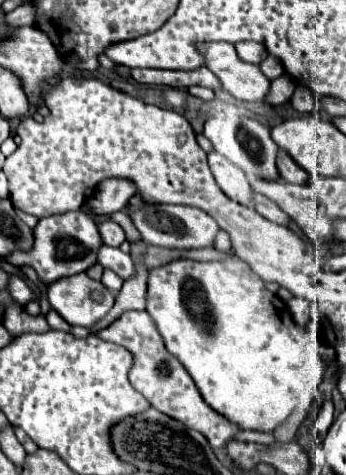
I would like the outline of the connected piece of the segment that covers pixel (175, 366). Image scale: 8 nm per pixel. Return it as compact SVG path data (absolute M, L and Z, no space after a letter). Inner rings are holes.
M126 310L126 314L120 314L112 326L106 326L104 330L98 330L96 336L114 342L118 346L128 348L134 354L134 366L130 370L130 384L160 412L184 422L188 428L202 432L212 448L224 448L228 440L232 440L238 432L238 426L234 422L228 422L222 414L216 414L198 394L196 384L192 382L190 374L184 370L184 366L166 350L162 336L158 334L156 326L152 326L152 318L144 310Z

